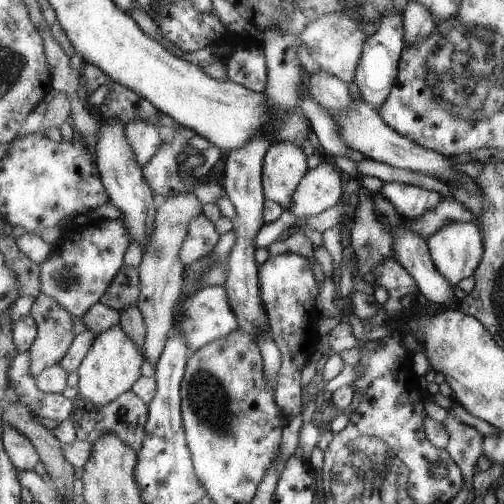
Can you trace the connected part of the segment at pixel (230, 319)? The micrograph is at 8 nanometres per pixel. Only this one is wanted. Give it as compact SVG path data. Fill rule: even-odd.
M222 286L203 287L190 295L187 295L180 304L180 328L185 337L187 356L193 354L204 344L213 339L224 337L229 332L238 328L237 318L225 300L226 291Z

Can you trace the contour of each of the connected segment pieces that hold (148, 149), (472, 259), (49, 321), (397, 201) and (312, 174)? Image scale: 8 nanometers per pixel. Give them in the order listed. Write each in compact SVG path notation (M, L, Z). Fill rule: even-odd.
M141 119L126 124L126 135L131 143L136 163L142 166L155 154L160 143L160 128Z
M471 222L447 223L443 228L428 236L425 242L434 267L452 287L455 287L459 280L473 276L485 250L485 242L481 242L481 234L479 234L477 226Z
M43 292L34 301L31 314L38 324L38 337L29 350L30 373L39 376L46 368L55 366L63 360L76 336L73 332L73 315Z
M384 181L379 194L393 205L399 216L409 220L434 209L436 203L442 199L435 191L395 181Z
M322 157L315 168L302 176L287 209L297 218L307 218L331 208L341 200L342 194L340 172Z

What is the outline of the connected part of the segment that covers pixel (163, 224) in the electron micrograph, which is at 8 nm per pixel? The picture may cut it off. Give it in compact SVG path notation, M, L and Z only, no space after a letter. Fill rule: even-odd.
M185 189L172 197L158 201L152 231L146 245L142 248L142 257L138 265L140 289L135 303L141 311L146 326L141 353L152 366L158 362L166 344L166 338L175 322L173 317L176 303L181 296L181 274L184 270L178 254L183 239L186 238L188 222L202 212L201 205L195 195Z

